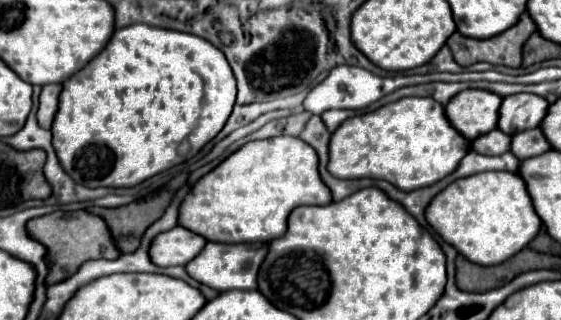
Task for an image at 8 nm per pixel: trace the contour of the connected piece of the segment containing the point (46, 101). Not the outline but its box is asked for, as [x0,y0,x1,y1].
[37,83,61,129]

